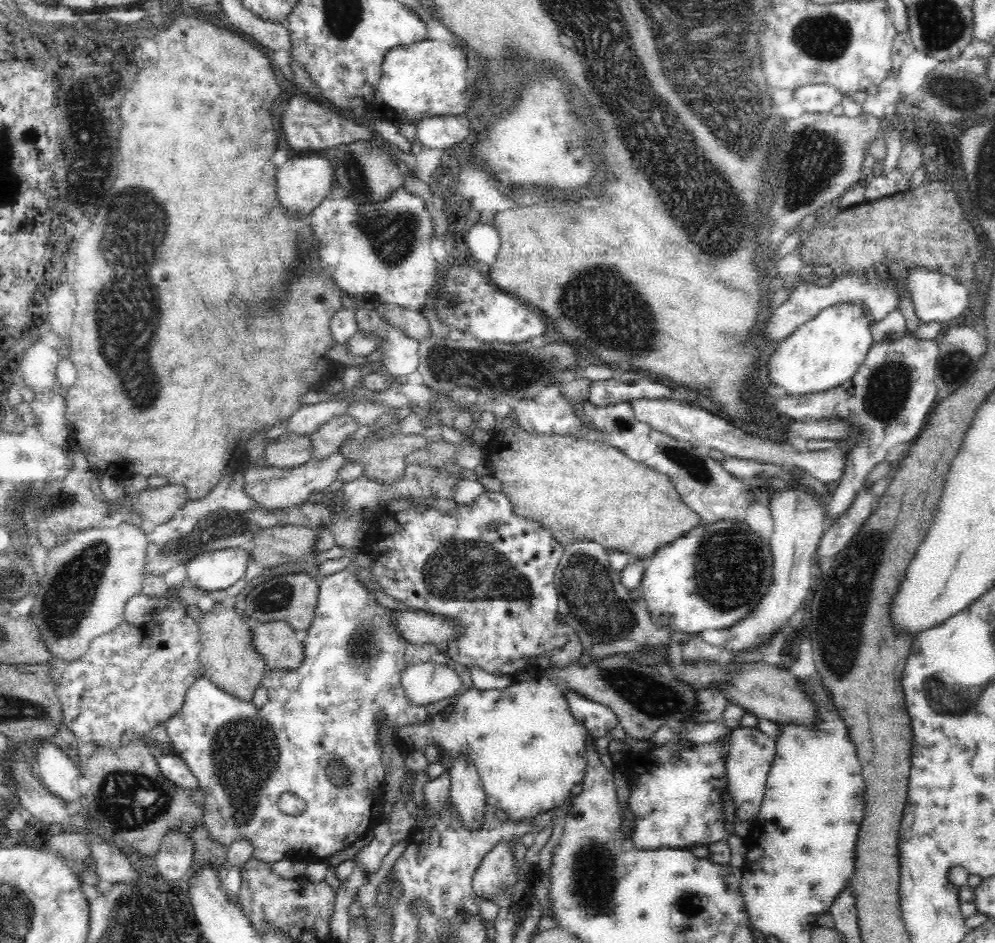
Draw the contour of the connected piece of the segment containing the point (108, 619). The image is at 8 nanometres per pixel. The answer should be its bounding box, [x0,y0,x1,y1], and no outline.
[30,521,147,665]

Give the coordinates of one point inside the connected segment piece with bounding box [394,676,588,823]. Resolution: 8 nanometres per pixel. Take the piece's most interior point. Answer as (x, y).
(529, 750)

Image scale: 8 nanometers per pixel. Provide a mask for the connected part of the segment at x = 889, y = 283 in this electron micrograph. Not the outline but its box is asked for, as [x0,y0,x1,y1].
[764,273,899,342]

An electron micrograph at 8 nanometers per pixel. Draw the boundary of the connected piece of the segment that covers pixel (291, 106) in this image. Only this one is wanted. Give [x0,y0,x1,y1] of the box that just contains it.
[279,96,376,155]

